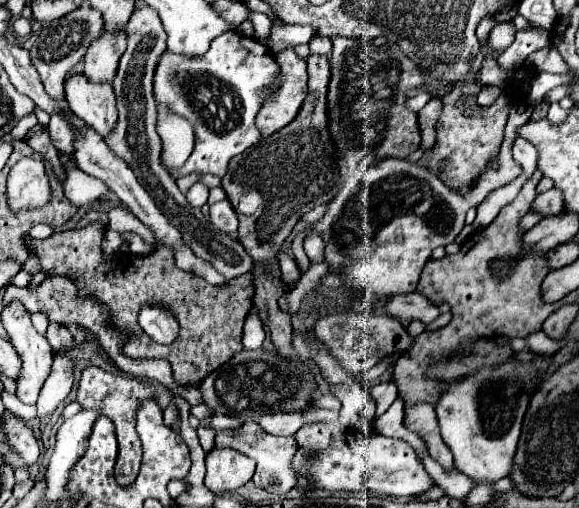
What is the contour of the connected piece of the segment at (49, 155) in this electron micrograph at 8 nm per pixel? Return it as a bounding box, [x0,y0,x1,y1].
[26,124,64,182]

